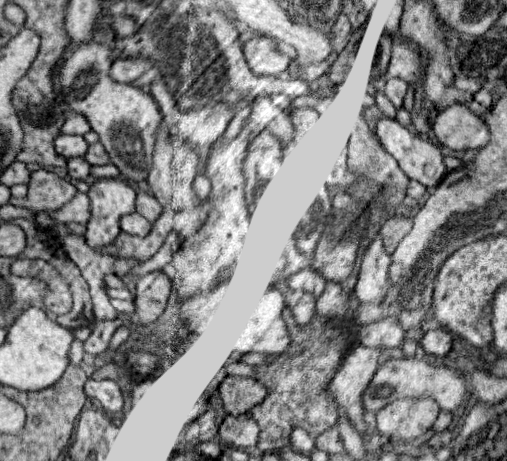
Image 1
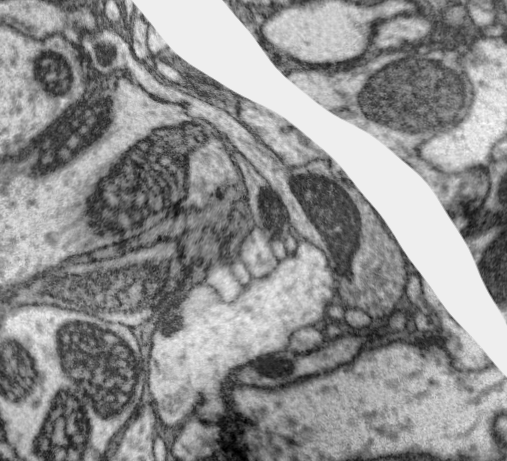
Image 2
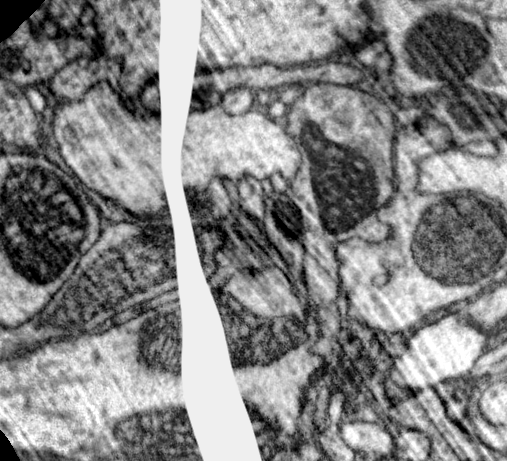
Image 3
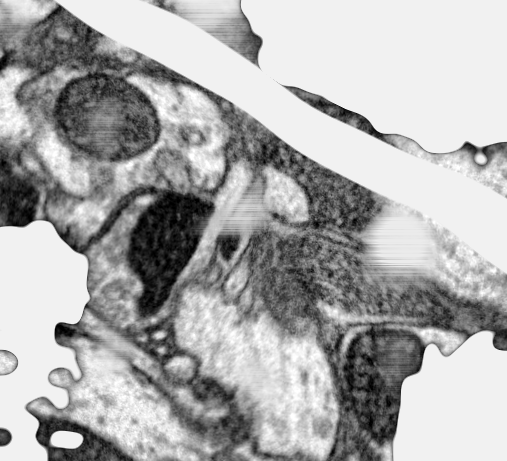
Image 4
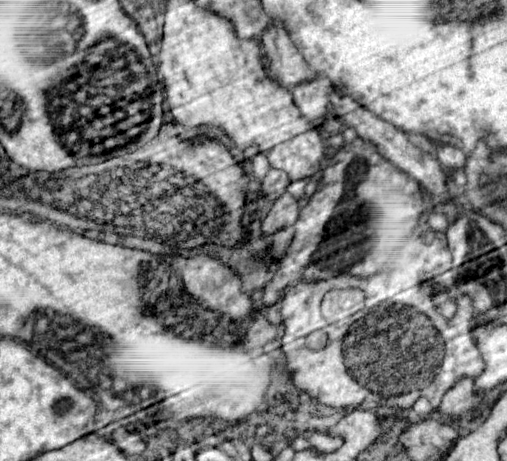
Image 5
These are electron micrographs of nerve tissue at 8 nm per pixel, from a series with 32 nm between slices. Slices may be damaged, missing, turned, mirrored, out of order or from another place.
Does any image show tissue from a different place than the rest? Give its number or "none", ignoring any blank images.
1

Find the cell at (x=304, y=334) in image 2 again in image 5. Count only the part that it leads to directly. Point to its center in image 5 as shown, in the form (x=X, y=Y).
(x=312, y=96)

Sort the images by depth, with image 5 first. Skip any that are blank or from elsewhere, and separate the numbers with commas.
5, 4, 3, 2

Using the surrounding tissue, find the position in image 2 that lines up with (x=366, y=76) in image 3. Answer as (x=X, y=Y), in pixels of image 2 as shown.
(x=412, y=306)

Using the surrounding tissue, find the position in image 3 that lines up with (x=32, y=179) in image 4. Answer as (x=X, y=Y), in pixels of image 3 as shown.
(x=474, y=140)

